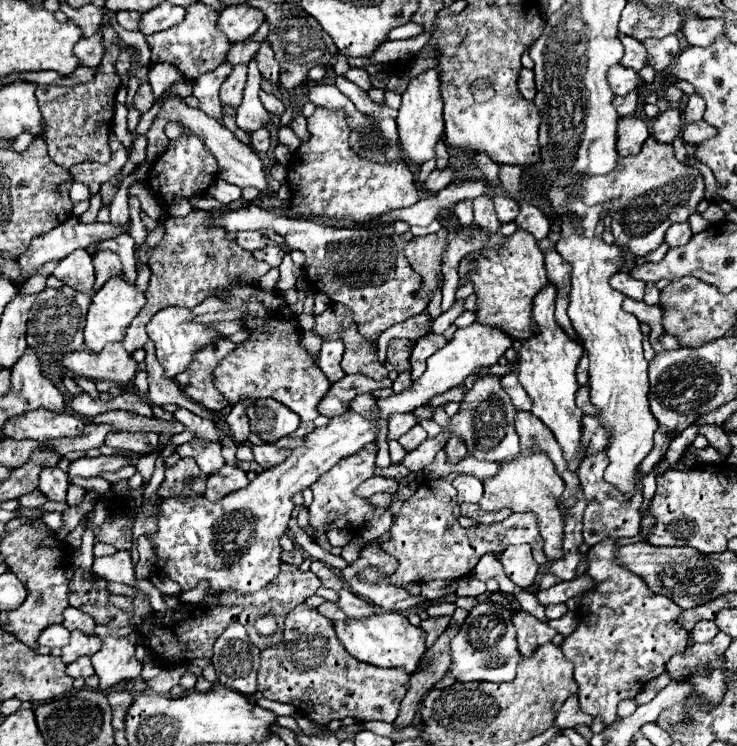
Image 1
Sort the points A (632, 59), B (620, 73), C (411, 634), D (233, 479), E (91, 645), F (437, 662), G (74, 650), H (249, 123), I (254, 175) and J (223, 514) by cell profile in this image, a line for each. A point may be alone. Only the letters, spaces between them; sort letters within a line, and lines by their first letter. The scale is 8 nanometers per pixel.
A
B
C
D
E G
F
H
I
J

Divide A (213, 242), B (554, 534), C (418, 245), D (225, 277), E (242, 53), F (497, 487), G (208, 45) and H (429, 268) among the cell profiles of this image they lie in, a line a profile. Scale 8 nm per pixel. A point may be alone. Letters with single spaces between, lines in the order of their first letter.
A D
B F
C H
E
G

